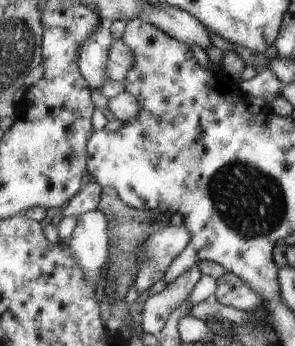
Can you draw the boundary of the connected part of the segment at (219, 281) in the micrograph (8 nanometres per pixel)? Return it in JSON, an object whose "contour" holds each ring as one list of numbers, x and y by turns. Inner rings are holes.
{"contour":[[229,271,216,278,214,297,223,306,231,306,246,312,256,309,262,299,246,281,242,281]]}

